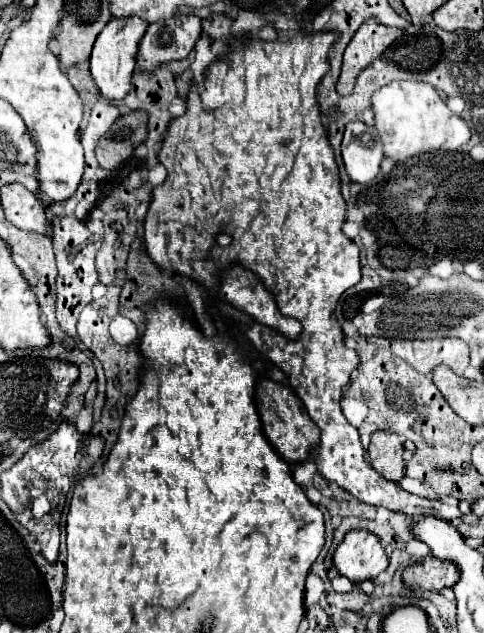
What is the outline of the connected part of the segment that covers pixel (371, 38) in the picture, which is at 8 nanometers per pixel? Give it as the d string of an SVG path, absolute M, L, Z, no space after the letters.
M366 21L366 25L358 29L356 37L348 43L344 51L342 73L336 83L336 91L340 95L350 95L358 73L366 69L376 57L380 57L398 37L402 37L402 33L402 29L380 27L376 21Z

